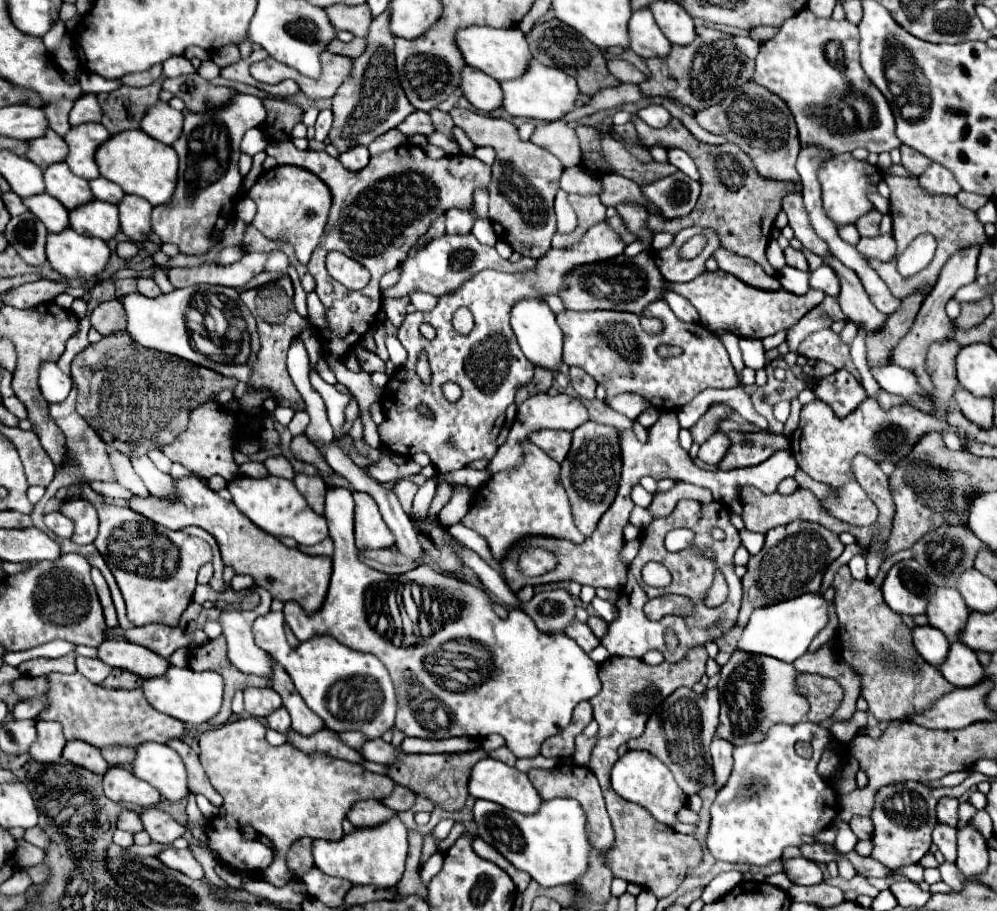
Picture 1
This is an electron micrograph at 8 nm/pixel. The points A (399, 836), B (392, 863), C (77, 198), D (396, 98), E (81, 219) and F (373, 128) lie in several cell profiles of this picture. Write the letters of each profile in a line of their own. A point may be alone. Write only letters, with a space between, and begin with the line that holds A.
A B
C
D F
E

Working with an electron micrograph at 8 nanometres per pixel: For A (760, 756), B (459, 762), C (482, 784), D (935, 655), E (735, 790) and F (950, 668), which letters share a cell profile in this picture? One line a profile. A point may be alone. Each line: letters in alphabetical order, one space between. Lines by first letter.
A E
B
C
D
F

